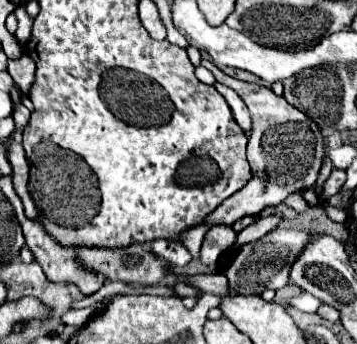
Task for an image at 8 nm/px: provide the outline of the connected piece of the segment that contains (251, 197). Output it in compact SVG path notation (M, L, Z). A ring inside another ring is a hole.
M201 61L205 69L209 69L217 83L231 87L247 105L251 111L251 135L247 143L247 161L251 165L251 181L239 189L235 195L231 195L225 203L221 203L205 221L213 221L215 225L227 223L233 225L237 219L245 215L259 215L265 207L277 207L285 201L291 193L301 193L305 189L311 189L315 185L315 179L319 175L325 143L323 135L305 113L289 105L283 97L275 95L271 89L261 87L257 83L245 83L239 79L233 79L225 75L221 69L217 69L211 61Z

